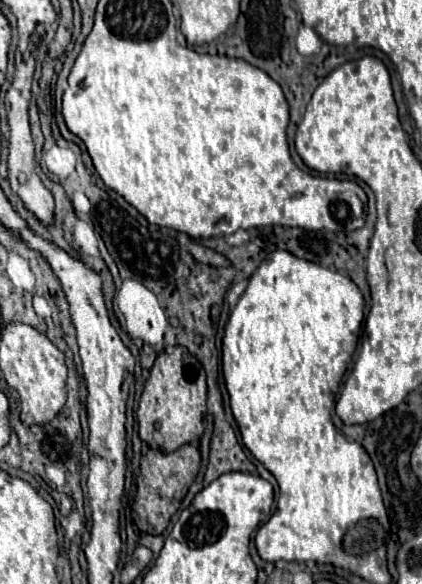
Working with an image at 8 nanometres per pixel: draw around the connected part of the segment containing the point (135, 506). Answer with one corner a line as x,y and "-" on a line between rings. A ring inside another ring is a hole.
187,443
173,453
163,453
159,449
149,449
145,453
140,462
140,473
136,478
137,492
132,503
133,523
139,532
153,531
159,535
166,530
173,513
179,509
193,479
197,477
199,467
201,453
193,443

